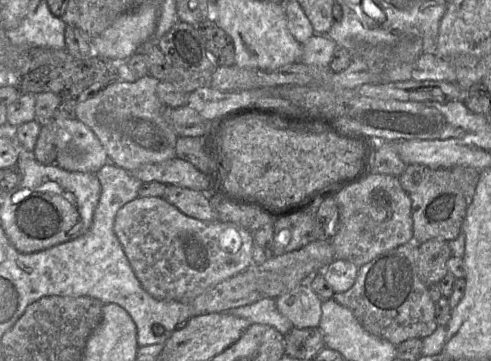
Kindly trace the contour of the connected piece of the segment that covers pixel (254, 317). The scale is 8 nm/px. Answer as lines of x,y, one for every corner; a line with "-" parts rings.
264,298
252,304
219,313
228,313
246,319
251,324
271,326
283,335
294,327
292,323
279,312
276,299
273,298

